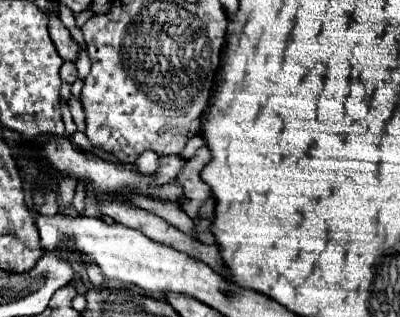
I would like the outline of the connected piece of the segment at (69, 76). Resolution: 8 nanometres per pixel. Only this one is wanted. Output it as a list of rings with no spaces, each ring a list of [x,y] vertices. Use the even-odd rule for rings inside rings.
[[[65,62],[61,66],[61,82],[63,84],[73,84],[77,80],[77,68],[73,62]]]

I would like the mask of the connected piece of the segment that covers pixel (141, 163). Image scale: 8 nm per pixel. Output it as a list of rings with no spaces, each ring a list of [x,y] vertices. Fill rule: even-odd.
[[[145,152],[145,154],[141,154],[141,156],[135,160],[135,170],[137,170],[139,174],[143,174],[143,176],[151,176],[151,174],[155,174],[155,170],[157,170],[157,162],[159,162],[159,156],[157,156],[157,154]]]

